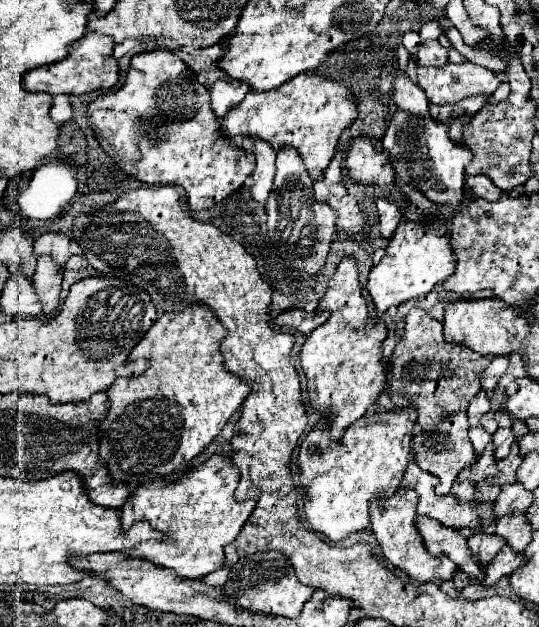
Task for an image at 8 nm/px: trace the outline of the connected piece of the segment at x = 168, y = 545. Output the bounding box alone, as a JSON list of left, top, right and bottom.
[122,455,256,579]

